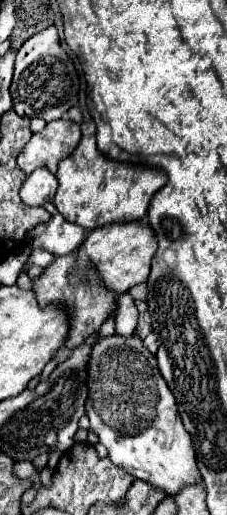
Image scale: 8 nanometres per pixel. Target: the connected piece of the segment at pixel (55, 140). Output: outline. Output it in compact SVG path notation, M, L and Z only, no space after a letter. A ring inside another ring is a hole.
M71 120L49 122L43 132L33 134L27 146L19 154L19 168L31 174L35 168L47 166L53 174L57 172L59 160L67 158L81 140L79 124Z

